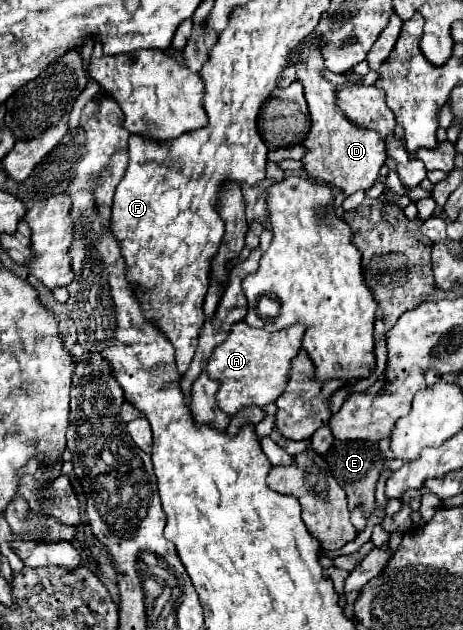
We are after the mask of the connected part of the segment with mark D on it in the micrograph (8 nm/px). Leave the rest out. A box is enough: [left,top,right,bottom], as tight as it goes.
[297,40,387,196]

